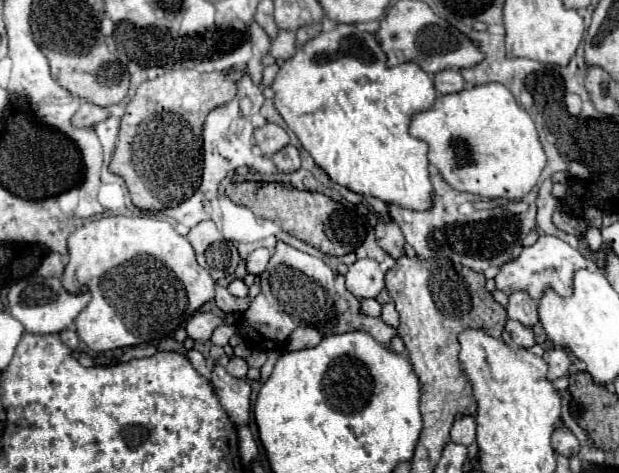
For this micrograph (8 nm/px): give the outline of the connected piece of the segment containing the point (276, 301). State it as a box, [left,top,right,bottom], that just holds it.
[241,242,397,352]

